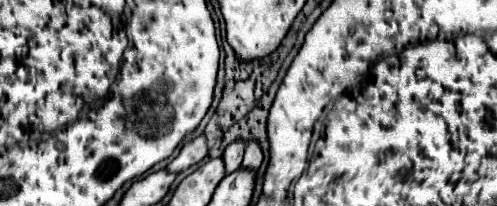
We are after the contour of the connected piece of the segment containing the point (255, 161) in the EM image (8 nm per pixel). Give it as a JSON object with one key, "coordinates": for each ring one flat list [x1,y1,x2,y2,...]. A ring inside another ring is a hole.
{"coordinates":[[252,139,248,145,246,145,246,153,244,153,244,161,242,161,242,167,250,167,250,169,258,169,264,161,264,153,262,153,262,147,258,143,258,139]]}

